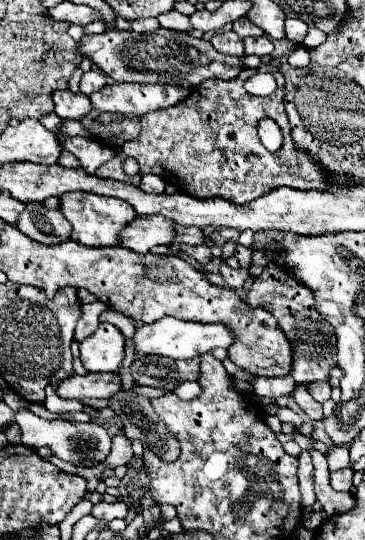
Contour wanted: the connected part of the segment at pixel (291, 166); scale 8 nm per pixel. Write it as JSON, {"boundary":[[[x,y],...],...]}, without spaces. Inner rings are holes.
{"boundary":[[[270,64],[270,74],[276,78],[278,88],[270,96],[254,96],[244,90],[244,80],[248,80],[256,70],[244,68],[234,80],[206,80],[186,100],[150,112],[142,116],[142,132],[136,140],[124,144],[120,154],[98,168],[100,178],[110,178],[126,184],[140,184],[144,174],[158,174],[166,178],[168,184],[178,186],[178,190],[198,196],[198,198],[224,198],[234,204],[252,202],[274,188],[288,186],[294,190],[318,190],[328,192],[334,188],[330,184],[330,174],[326,168],[314,162],[308,152],[298,152],[290,136],[290,124],[284,110],[284,76],[278,66]],[[262,118],[272,118],[282,134],[284,144],[278,152],[268,152],[256,132]],[[132,156],[140,172],[128,176],[122,170],[122,162]]]}

